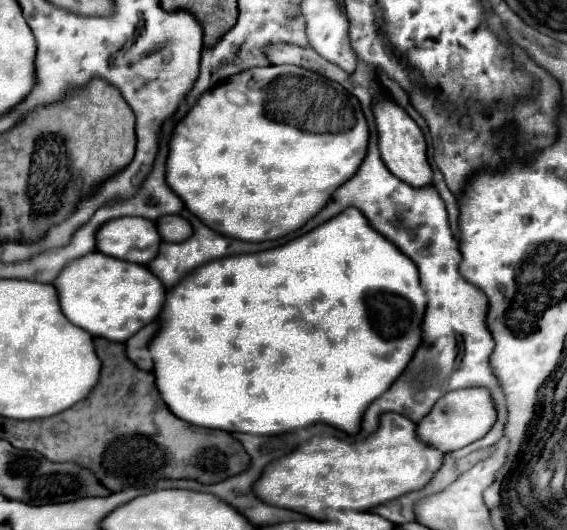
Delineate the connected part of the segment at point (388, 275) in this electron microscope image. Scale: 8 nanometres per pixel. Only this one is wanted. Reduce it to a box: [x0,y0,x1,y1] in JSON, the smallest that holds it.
[152,208,426,436]

